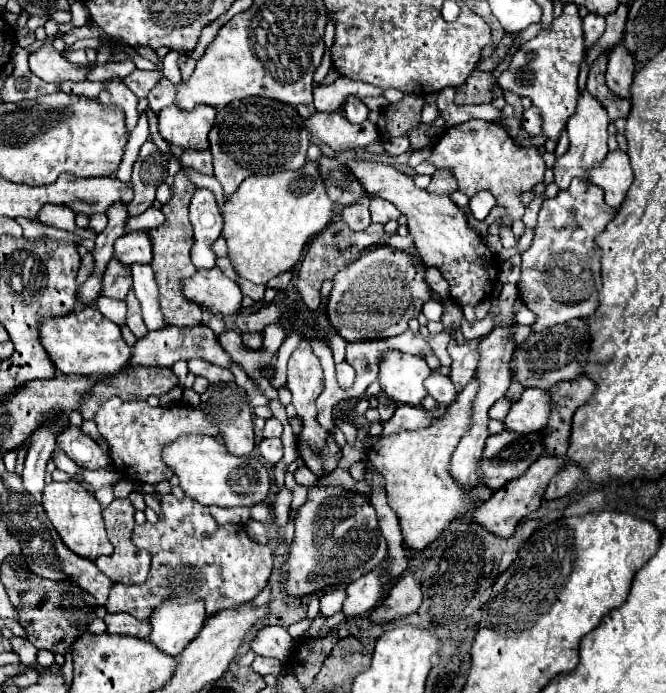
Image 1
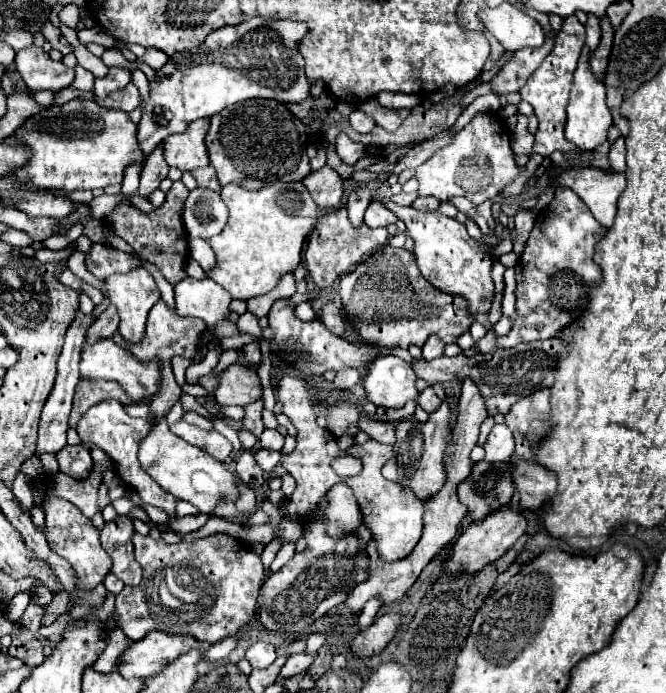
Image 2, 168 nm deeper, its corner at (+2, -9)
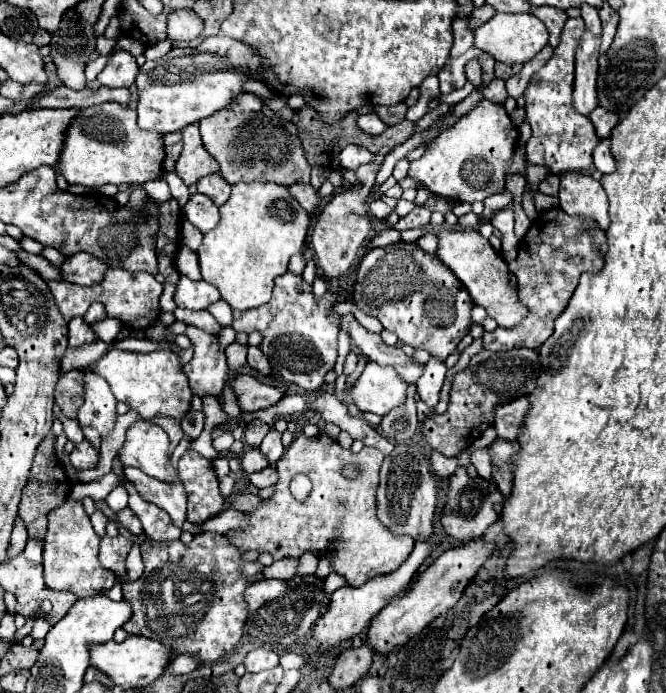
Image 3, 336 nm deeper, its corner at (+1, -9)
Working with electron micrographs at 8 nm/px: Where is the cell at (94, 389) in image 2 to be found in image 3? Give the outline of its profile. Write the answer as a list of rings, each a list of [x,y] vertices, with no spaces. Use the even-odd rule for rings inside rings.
[[[67,371],[61,373],[57,389],[55,389],[55,403],[61,407],[61,413],[69,419],[77,417],[77,409],[83,405],[85,395],[85,375],[83,371]]]

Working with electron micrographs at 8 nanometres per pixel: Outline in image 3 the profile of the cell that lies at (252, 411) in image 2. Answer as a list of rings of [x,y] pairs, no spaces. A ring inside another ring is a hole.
[[[259,419],[249,421],[245,425],[245,443],[251,447],[259,447],[259,443],[267,435],[267,431],[269,431],[269,425],[265,425],[263,421],[259,421]]]

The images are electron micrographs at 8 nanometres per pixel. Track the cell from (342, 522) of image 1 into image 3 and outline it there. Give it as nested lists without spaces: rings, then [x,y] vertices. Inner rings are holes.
[[[295,575],[291,579],[261,579],[247,587],[247,603],[249,603],[249,617],[247,617],[247,633],[253,639],[259,639],[263,647],[275,649],[277,653],[285,651],[297,639],[301,639],[315,621],[323,615],[323,601],[327,593],[323,591],[325,579],[311,575]]]

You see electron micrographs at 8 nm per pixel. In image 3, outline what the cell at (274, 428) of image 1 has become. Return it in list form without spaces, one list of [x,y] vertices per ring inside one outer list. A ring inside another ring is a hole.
[[[271,429],[271,431],[265,435],[265,439],[261,441],[259,449],[263,451],[265,457],[269,457],[271,463],[275,463],[275,461],[285,453],[285,447],[283,447],[283,443],[281,443],[281,433],[279,433],[277,429]]]

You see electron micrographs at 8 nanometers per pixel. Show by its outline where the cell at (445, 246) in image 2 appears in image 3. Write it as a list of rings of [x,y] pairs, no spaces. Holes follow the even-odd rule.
[[[439,231],[437,233],[437,251],[435,257],[449,267],[449,271],[461,281],[461,285],[469,291],[475,305],[483,307],[491,319],[501,327],[515,327],[523,317],[527,317],[527,309],[519,305],[517,293],[509,287],[509,267],[499,253],[491,247],[491,243],[481,237],[479,231]]]

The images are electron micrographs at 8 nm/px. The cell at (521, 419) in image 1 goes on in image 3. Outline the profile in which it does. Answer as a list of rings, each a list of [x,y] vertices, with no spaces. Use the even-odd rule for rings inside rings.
[[[485,445],[481,449],[475,449],[471,453],[471,463],[475,465],[479,477],[487,477],[491,479],[491,471],[493,471],[493,463],[491,463],[491,445]]]

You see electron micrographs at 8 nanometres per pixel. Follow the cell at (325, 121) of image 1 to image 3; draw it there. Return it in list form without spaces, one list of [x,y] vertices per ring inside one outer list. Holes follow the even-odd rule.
[[[347,145],[339,153],[341,167],[343,169],[353,169],[353,171],[359,165],[363,165],[363,163],[371,163],[371,159],[373,159],[373,153],[367,151],[367,149],[363,149],[363,147],[359,147],[359,145]]]

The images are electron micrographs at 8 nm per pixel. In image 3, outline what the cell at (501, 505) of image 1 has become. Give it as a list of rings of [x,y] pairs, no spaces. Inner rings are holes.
[[[471,539],[467,543],[461,543],[453,549],[447,549],[441,557],[437,557],[417,579],[417,583],[407,591],[403,597],[395,597],[375,621],[369,625],[367,641],[375,647],[377,655],[387,655],[395,645],[405,645],[413,635],[417,635],[429,621],[433,621],[437,615],[451,609],[465,587],[473,581],[475,573],[481,569],[481,565],[493,555],[495,541],[483,541],[483,539]]]

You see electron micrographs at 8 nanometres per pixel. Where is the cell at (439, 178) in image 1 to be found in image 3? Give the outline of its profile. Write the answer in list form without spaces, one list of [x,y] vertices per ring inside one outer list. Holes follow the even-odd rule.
[[[417,205],[411,213],[407,213],[405,217],[399,219],[399,223],[395,225],[399,231],[403,229],[413,229],[413,227],[423,227],[427,225],[431,219],[431,209],[427,209],[425,205]]]

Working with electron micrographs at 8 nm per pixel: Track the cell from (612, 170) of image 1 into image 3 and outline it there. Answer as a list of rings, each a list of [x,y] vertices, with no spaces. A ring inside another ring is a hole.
[[[569,171],[561,175],[561,187],[559,187],[559,205],[569,215],[587,215],[597,221],[597,225],[605,231],[609,227],[609,201],[607,193],[601,187],[599,181],[593,177]]]

